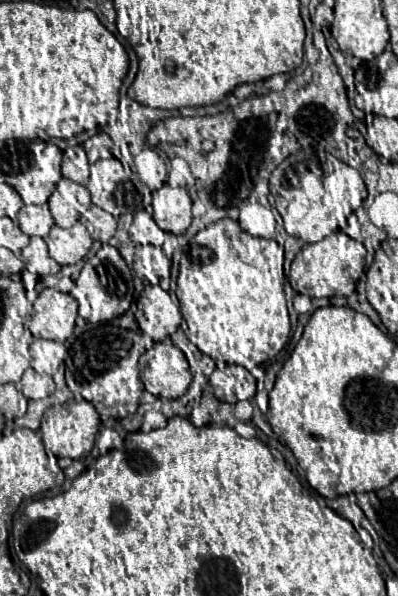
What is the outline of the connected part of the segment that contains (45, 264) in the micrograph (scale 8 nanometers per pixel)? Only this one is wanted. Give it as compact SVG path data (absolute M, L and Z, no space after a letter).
M33 236L29 246L23 248L21 252L21 260L25 262L25 268L33 274L39 274L39 276L47 276L47 274L59 274L61 266L49 256L47 252L47 244L43 238L37 238Z

